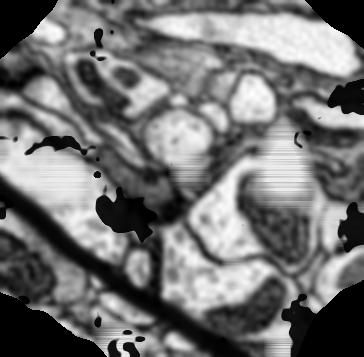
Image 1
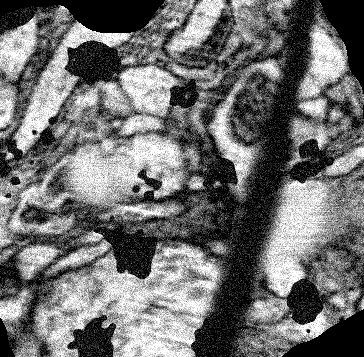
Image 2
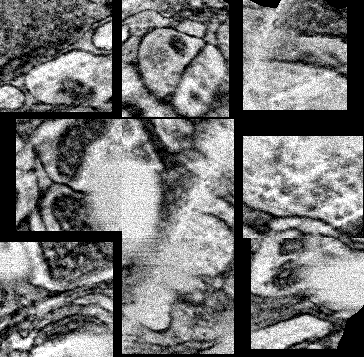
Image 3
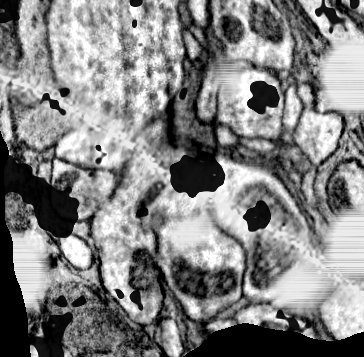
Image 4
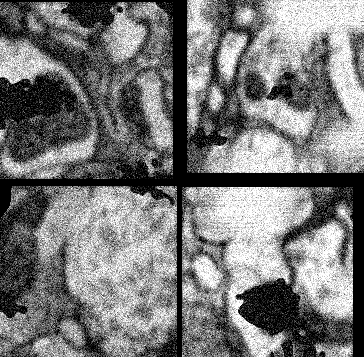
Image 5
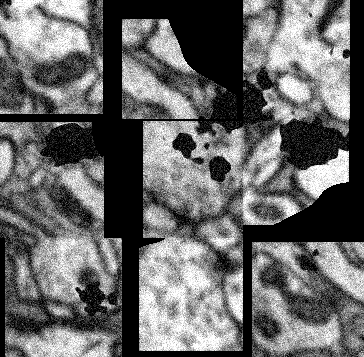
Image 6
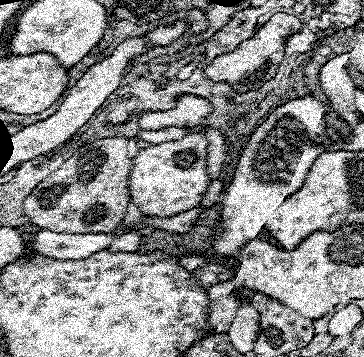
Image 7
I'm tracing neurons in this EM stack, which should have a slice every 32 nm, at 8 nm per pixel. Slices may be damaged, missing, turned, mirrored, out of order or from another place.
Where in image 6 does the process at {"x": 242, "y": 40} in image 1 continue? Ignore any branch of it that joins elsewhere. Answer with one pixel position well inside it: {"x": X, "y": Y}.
{"x": 128, "y": 74}

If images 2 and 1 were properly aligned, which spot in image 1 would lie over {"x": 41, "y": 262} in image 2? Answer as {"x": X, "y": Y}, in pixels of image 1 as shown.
{"x": 45, "y": 98}

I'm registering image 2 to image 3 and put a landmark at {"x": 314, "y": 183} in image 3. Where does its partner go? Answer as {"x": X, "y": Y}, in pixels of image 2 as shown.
{"x": 103, "y": 291}

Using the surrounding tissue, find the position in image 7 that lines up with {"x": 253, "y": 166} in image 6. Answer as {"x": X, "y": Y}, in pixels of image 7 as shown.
{"x": 357, "y": 116}

